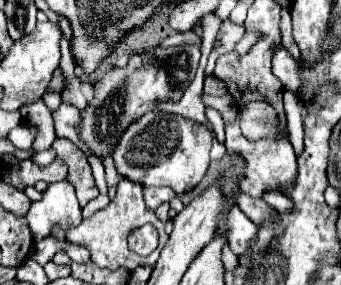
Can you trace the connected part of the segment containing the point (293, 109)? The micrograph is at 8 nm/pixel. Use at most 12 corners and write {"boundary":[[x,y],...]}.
{"boundary":[[283,93],[289,140],[293,144],[304,142],[302,107],[296,95]]}

